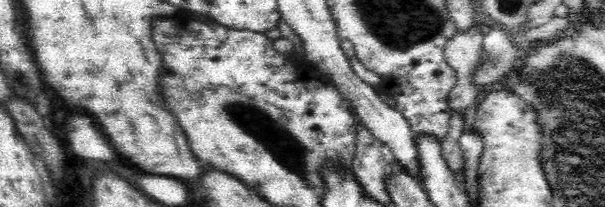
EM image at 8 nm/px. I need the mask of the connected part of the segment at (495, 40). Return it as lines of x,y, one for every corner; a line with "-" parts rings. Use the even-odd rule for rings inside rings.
494,25
486,28
484,33
482,49
486,51
486,61
477,66
473,81
487,89
490,84
500,82
504,74
513,74
521,52
510,42
508,29

